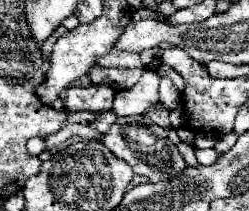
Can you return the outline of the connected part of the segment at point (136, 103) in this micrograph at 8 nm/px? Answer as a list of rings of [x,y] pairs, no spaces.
[[[145,70],[141,80],[131,88],[119,92],[119,100],[113,102],[111,112],[115,116],[129,116],[129,114],[145,114],[149,108],[157,108],[161,104],[159,94],[159,76],[151,70]]]

